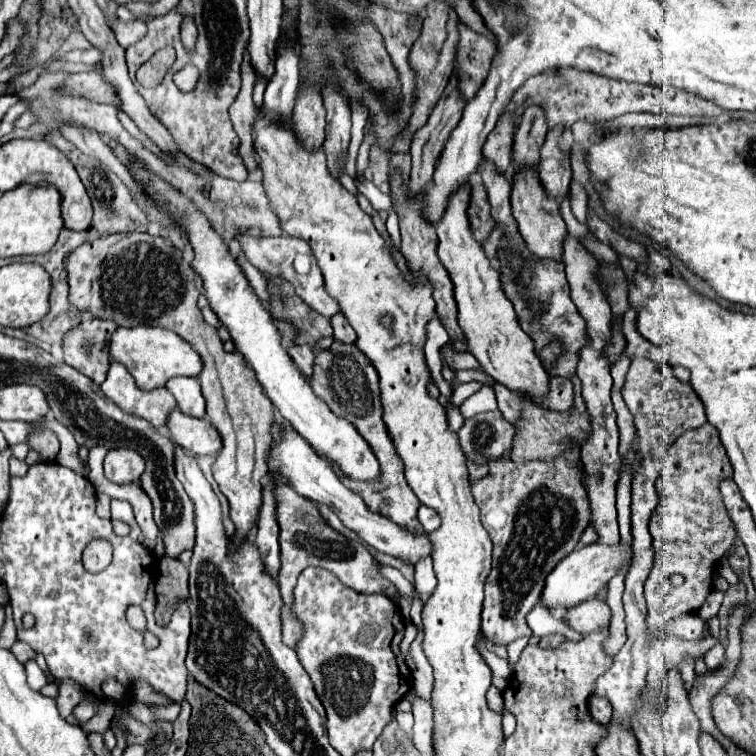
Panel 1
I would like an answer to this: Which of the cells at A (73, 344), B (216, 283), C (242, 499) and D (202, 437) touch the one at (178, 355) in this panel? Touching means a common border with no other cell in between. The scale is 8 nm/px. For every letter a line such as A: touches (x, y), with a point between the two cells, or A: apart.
A: touches (108, 344)
B: apart
C: touches (174, 333)
D: apart

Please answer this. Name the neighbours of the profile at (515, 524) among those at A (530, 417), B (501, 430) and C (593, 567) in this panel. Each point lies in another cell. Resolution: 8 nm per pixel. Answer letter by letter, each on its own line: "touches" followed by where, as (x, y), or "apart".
A: touches (535, 459)
B: touches (497, 457)
C: touches (552, 570)

